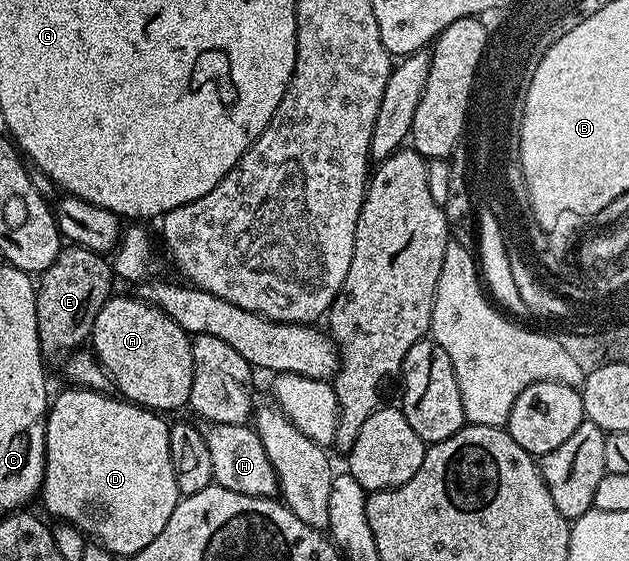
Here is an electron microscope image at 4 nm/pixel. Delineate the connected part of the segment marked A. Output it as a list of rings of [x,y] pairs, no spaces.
[[[114,295],[95,315],[91,349],[106,374],[115,386],[116,392],[126,401],[140,405],[143,409],[165,411],[161,409],[185,409],[191,395],[191,379],[193,378],[193,343],[190,334],[175,323],[156,305],[148,304],[140,299],[132,301],[129,297]]]

